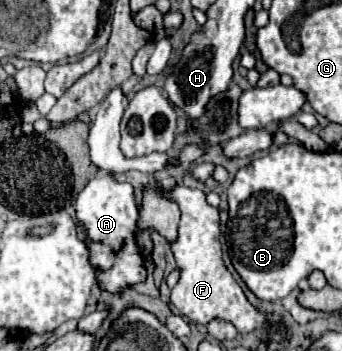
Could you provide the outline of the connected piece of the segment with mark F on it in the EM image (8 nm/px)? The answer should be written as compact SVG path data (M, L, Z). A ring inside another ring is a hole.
M184 184L174 186L172 190L160 190L170 200L174 200L182 212L178 238L170 244L172 254L176 258L176 266L180 268L180 280L170 292L170 302L184 314L192 324L206 326L210 320L220 318L236 326L240 334L248 334L262 326L262 312L258 312L244 296L242 288L234 282L232 274L226 270L222 262L220 250L220 217L219 209L206 202L206 194L202 190L186 188Z

